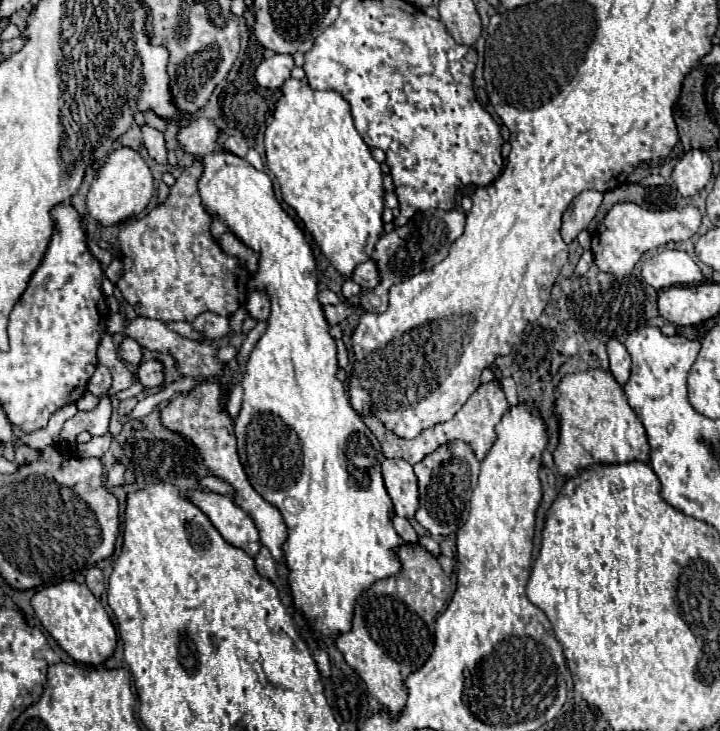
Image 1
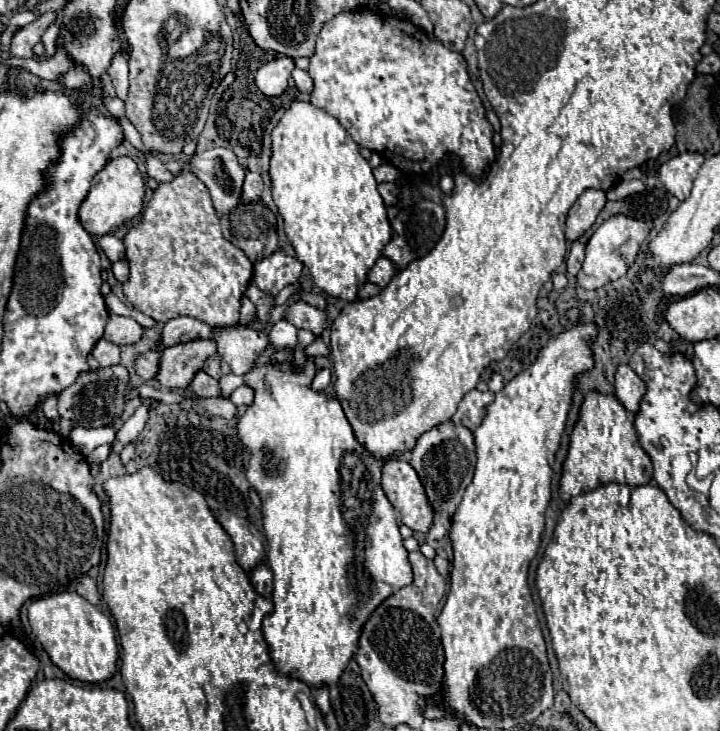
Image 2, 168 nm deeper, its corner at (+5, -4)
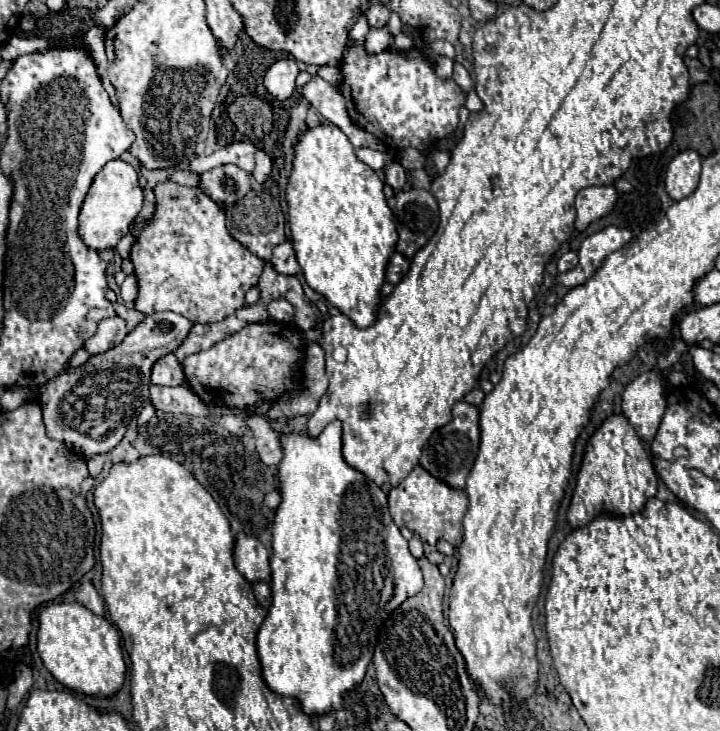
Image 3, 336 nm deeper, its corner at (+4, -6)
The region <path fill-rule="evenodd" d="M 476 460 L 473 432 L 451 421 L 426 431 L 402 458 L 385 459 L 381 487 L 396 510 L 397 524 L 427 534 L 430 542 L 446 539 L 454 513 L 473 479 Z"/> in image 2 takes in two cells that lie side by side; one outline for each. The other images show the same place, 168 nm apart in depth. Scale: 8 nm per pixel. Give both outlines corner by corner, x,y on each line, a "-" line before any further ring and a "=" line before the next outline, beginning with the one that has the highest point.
446,421
421,435
416,446
407,455
410,465
420,478
433,514
433,521
427,532
428,541
434,542
431,539
442,539
442,537
446,539
454,513
460,506
464,491
473,479
477,460
473,432
467,427
=
403,455
400,459
389,457
384,460
381,487
396,510
397,524
406,525
414,532
427,534
433,514
420,478
409,463
408,455

